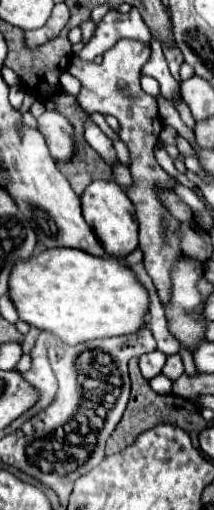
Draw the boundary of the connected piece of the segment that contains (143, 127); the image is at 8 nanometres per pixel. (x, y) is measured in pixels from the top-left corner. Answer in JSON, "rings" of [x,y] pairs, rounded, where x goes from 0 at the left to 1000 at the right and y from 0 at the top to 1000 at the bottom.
{"rings":[[[551,80],[505,104],[486,104],[477,124],[439,120],[383,120],[341,112],[318,139],[346,147],[379,165],[379,176],[360,188],[369,206],[402,222],[467,222],[467,225],[533,225],[561,241],[561,273],[607,292],[607,339],[626,347],[626,367],[598,371],[598,386],[626,398],[636,425],[654,437],[654,488],[673,492],[673,524],[692,539],[710,543],[748,586],[785,582],[785,531],[804,527],[804,512],[822,512],[822,496],[850,496],[841,469],[804,457],[832,441],[832,429],[813,429],[766,402],[720,382],[720,363],[804,367],[785,339],[738,324],[720,308],[720,288],[748,273],[757,257],[757,233],[738,222],[738,202],[710,186],[673,182],[654,171],[654,135],[692,120],[701,96],[673,92],[654,80]]]}

